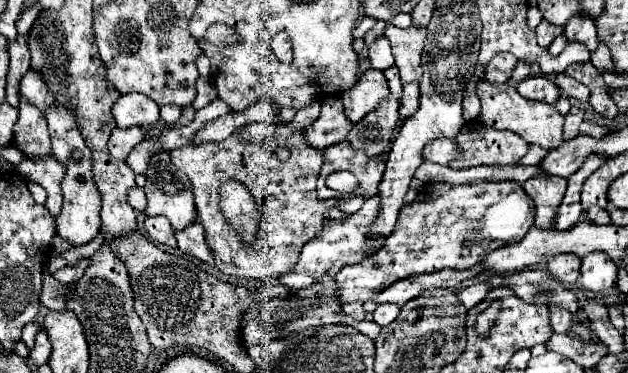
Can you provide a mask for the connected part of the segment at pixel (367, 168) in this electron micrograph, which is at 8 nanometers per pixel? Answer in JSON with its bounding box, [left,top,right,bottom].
[317,140,387,198]

